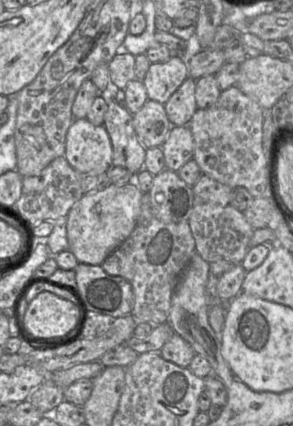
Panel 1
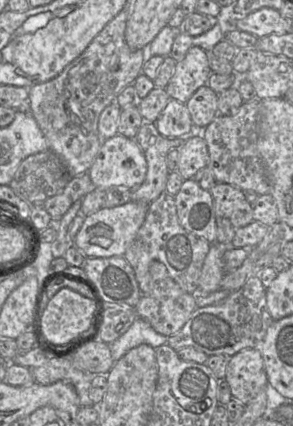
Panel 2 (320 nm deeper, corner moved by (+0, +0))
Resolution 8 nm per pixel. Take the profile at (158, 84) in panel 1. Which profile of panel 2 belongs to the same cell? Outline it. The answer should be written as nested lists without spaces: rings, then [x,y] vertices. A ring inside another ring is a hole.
[[[192,46],[184,59],[176,63],[165,90],[171,99],[186,104],[200,87],[207,84],[211,73],[208,53],[200,47]]]

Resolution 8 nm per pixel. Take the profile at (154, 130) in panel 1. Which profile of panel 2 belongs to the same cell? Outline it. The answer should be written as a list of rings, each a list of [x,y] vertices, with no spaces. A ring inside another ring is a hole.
[[[170,99],[154,124],[159,133],[167,138],[188,134],[194,126],[186,104],[173,99]]]

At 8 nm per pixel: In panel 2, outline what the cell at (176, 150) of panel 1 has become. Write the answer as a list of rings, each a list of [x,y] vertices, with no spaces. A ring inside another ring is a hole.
[[[191,137],[182,146],[173,150],[178,150],[177,172],[184,180],[192,179],[200,169],[207,167],[209,163],[208,147],[203,137]]]

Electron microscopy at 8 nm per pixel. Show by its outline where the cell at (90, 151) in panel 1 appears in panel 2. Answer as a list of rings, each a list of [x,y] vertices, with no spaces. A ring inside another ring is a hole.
[[[117,134],[102,142],[87,174],[95,188],[106,191],[119,186],[137,189],[144,182],[146,173],[147,162],[139,145],[134,139]]]

